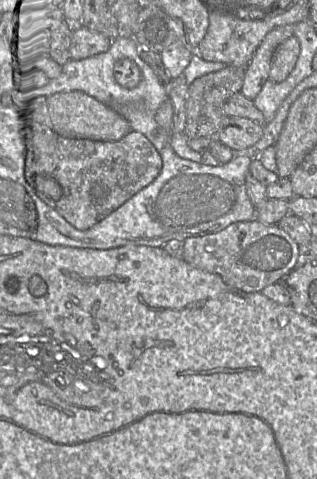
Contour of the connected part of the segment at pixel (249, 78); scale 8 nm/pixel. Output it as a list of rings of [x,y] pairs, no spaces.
[[[284,25],[270,31],[255,50],[251,61],[245,68],[241,93],[252,100],[269,80],[271,59],[275,49],[286,39],[294,36],[294,25]]]

